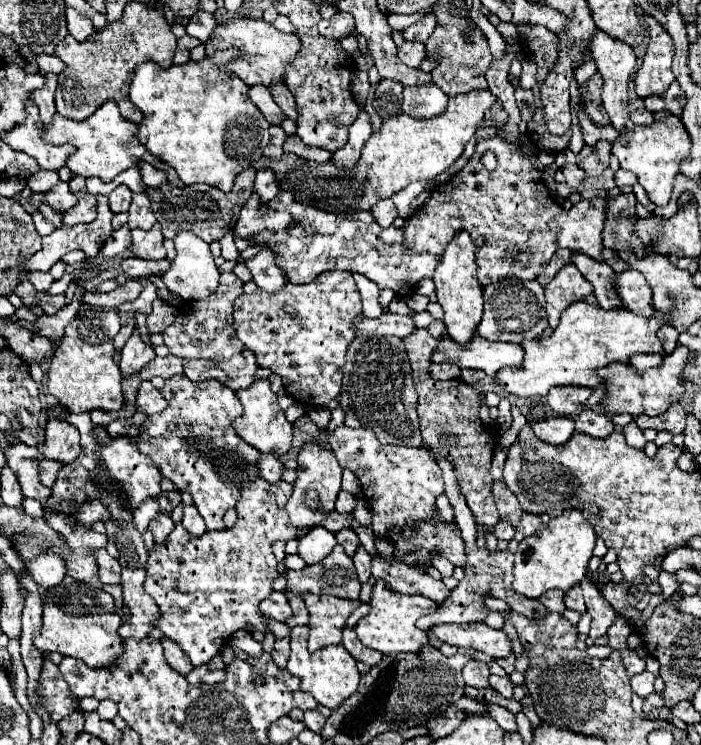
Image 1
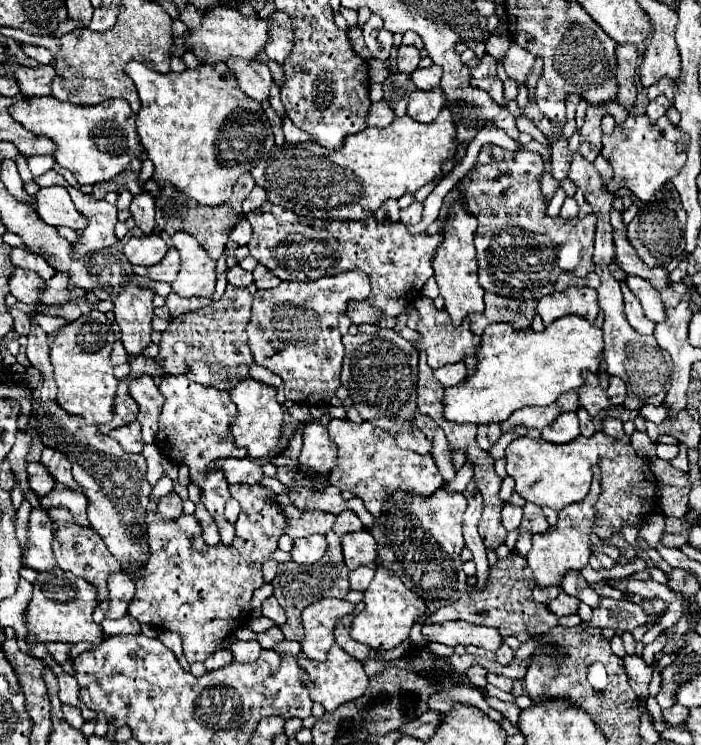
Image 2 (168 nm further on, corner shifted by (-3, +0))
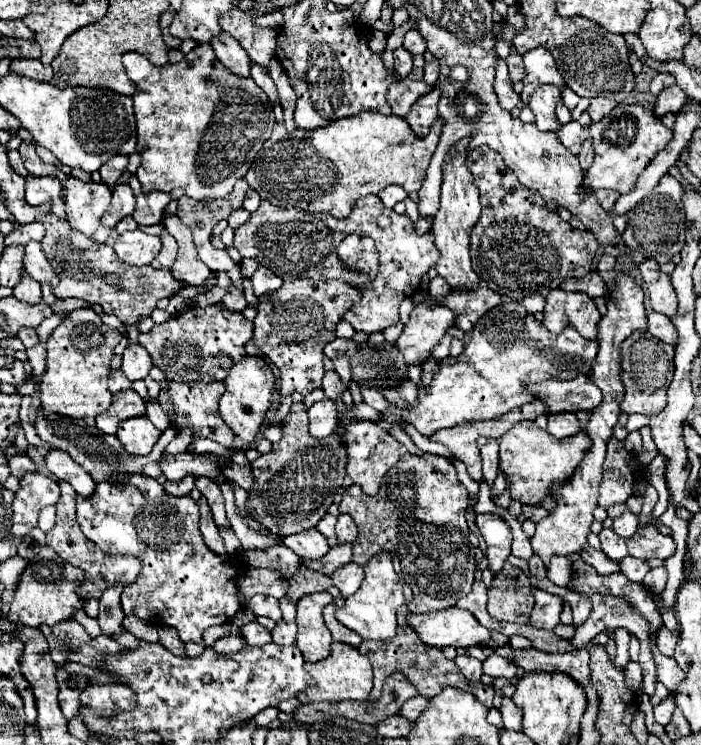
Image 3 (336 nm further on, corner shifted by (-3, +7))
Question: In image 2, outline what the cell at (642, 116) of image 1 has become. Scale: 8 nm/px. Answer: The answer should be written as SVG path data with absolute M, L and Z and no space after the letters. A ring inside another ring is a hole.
M658 96L656 100L652 100L652 102L646 106L646 116L656 124L658 118L662 118L670 106L672 106L672 102L670 102L666 96Z

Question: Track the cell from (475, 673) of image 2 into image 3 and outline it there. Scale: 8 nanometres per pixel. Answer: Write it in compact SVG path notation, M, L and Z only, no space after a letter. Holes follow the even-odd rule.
M458 655L454 661L456 661L458 669L462 671L462 675L468 677L468 681L472 681L472 683L480 681L480 677L482 677L482 663L478 659L474 659L470 655Z

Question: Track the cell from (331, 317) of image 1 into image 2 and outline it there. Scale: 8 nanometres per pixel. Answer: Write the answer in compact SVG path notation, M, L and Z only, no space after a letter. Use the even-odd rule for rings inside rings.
M360 270L342 272L316 282L280 282L272 290L258 290L252 304L252 320L246 328L254 362L284 380L286 399L296 404L322 406L340 386L344 346L340 342L338 318L348 302L366 300L370 280Z

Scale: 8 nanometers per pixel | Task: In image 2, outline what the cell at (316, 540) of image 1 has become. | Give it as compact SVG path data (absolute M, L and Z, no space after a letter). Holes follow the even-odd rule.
M312 534L308 538L294 540L290 554L292 554L292 560L298 564L314 564L324 556L326 548L328 548L326 538L320 534Z

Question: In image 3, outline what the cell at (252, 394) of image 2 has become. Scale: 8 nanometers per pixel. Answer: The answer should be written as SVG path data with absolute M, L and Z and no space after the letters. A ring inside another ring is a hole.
M248 355L230 369L224 381L226 393L220 397L220 407L218 407L220 417L236 433L236 437L246 445L250 445L256 439L260 425L266 413L270 411L272 395L274 395L274 381L276 381L274 373L266 365L266 361L262 361L260 357L248 357Z

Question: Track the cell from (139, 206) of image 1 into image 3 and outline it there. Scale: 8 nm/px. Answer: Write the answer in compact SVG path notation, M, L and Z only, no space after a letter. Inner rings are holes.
M150 191L136 197L136 209L132 217L138 225L156 225L160 223L164 207L170 203L170 193L162 191Z

